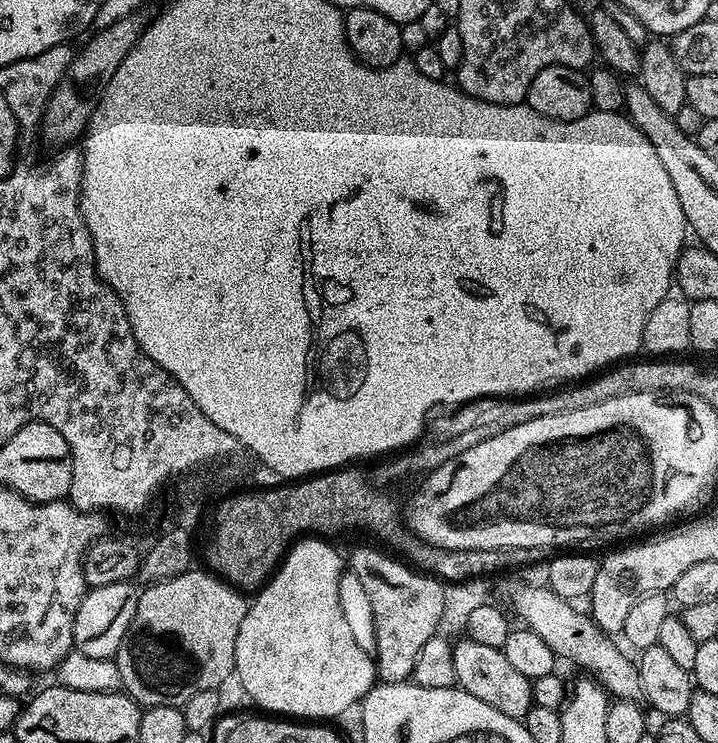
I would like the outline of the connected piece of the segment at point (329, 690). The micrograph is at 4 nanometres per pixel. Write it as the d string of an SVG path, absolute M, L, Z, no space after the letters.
M301 538L289 547L282 563L277 567L274 575L255 593L256 601L253 599L248 605L248 613L242 618L242 626L238 626L238 642L234 650L236 667L234 669L235 679L240 679L244 692L256 704L261 704L263 711L268 714L283 714L288 718L324 718L320 716L336 716L344 712L348 707L359 705L364 695L377 683L376 662L364 648L356 641L344 612L340 609L340 571L345 571L346 564L340 561L340 556L328 544L324 538Z

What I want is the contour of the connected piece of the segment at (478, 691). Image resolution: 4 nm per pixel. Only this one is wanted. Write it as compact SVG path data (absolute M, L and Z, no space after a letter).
M461 638L452 644L452 657L454 658L454 674L456 684L466 694L474 694L486 706L494 706L494 710L502 710L510 718L523 721L524 715L532 709L532 681L506 659L506 654L494 646L482 646L478 642Z

